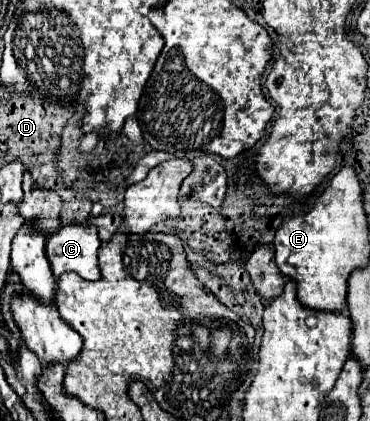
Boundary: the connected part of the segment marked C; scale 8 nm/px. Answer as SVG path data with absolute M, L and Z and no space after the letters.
M84 225L60 227L46 241L46 257L56 279L62 273L74 271L86 281L98 281L102 275L98 265L98 249L100 239L96 227Z

